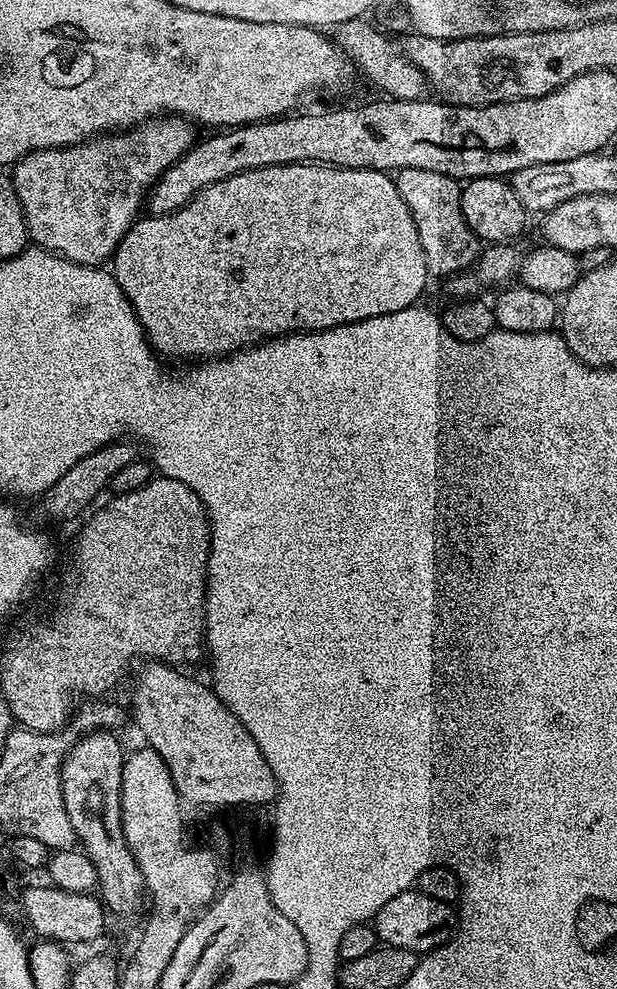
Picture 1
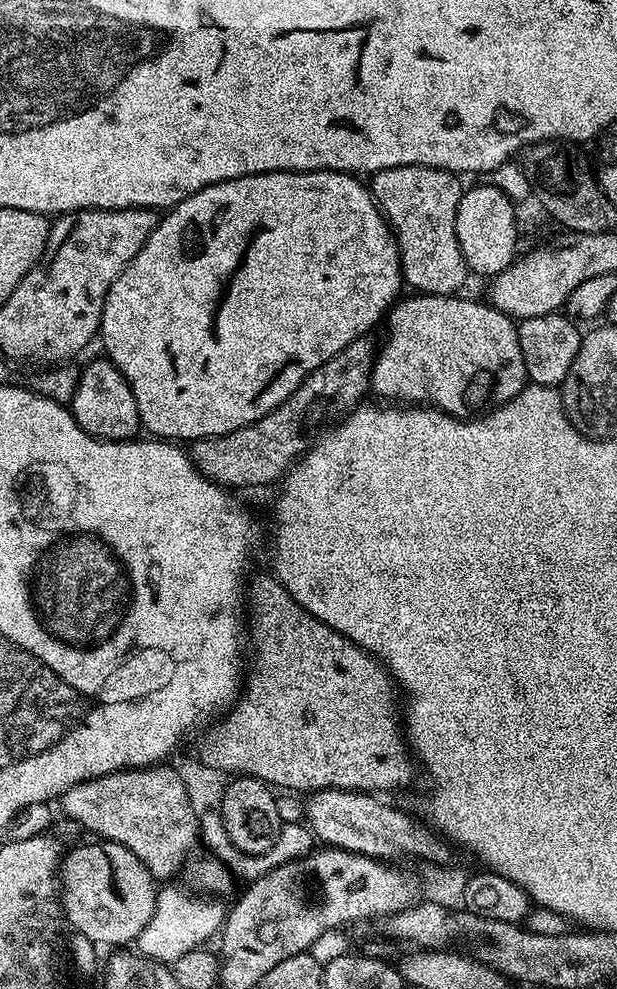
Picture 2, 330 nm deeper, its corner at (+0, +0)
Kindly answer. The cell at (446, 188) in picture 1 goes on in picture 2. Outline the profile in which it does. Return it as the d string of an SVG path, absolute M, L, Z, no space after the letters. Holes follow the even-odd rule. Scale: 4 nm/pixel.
M421 164L371 173L370 191L396 238L404 284L417 293L451 296L459 293L460 287L470 280L456 233L458 202L466 191L460 180L457 173Z

